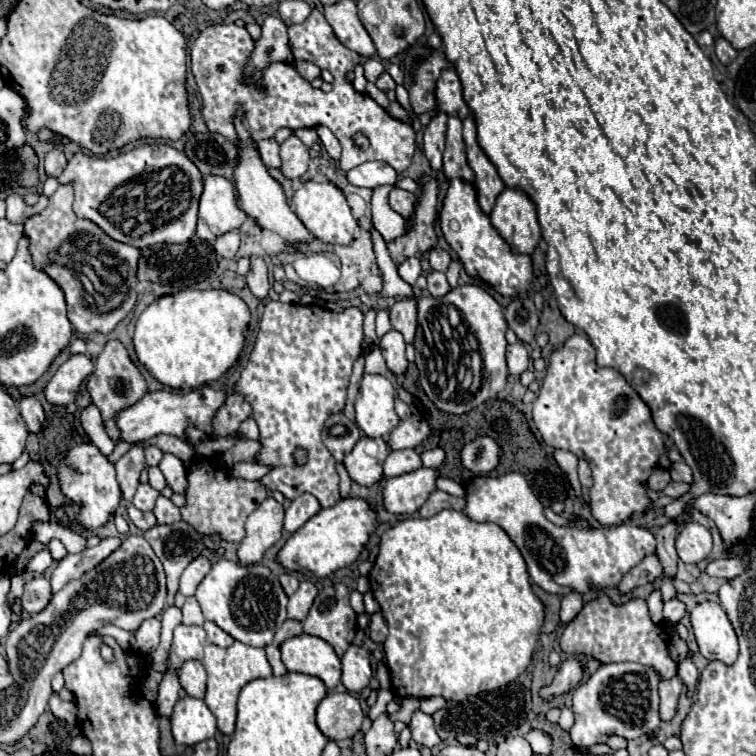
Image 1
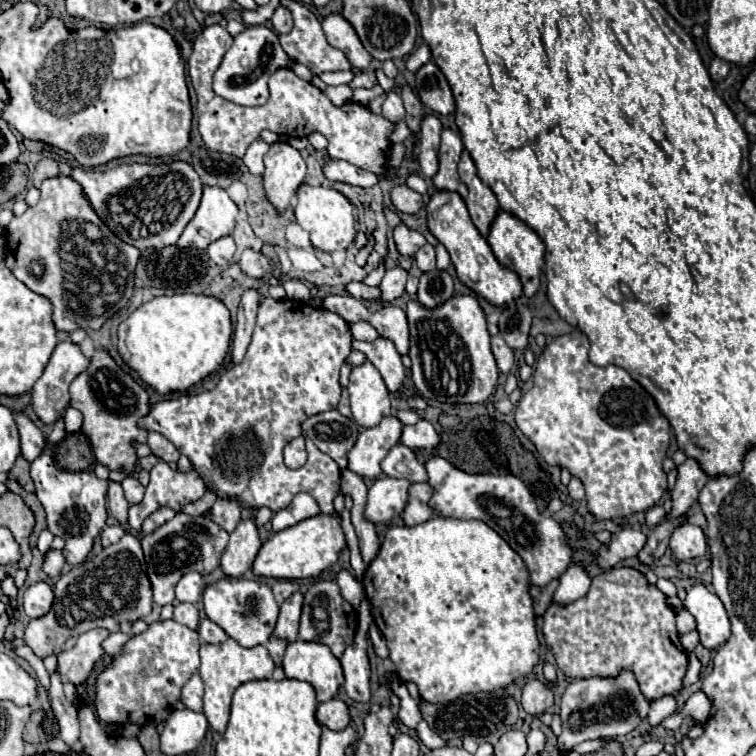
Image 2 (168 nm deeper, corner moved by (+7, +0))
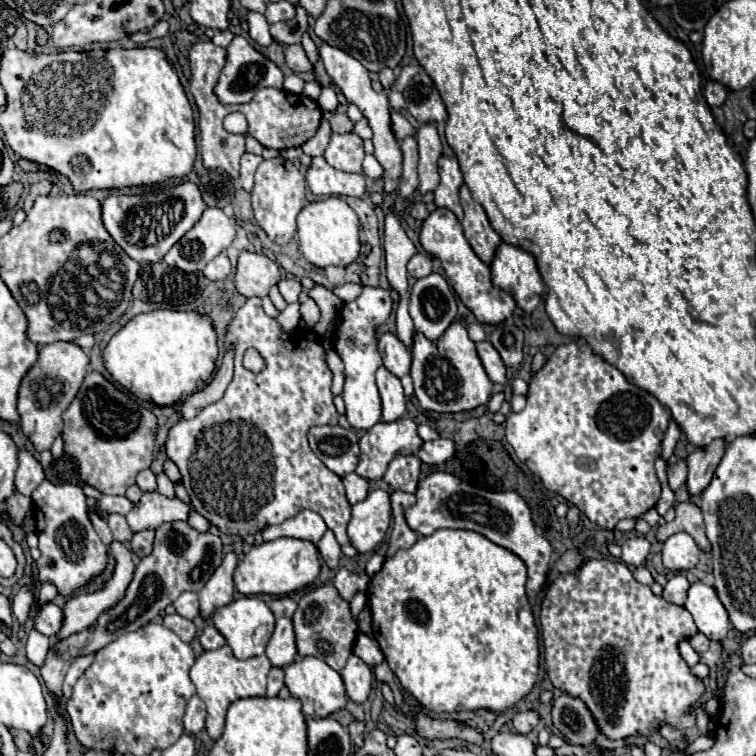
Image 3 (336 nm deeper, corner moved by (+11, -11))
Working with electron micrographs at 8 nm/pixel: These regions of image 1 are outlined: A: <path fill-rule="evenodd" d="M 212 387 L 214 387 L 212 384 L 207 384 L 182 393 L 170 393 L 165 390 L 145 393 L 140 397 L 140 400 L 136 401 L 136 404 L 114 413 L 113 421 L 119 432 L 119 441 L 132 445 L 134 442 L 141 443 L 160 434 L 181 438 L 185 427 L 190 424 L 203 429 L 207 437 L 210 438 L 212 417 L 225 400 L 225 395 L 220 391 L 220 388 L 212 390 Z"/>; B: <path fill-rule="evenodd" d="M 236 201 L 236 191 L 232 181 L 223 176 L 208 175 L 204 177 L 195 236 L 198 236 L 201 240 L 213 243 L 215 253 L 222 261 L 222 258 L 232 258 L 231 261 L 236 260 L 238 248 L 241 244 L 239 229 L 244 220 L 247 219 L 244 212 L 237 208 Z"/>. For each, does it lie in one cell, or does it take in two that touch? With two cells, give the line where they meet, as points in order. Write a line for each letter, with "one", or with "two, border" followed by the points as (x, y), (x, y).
A: one
B: two, border (238, 229), (231, 229), (222, 233), (213, 242)

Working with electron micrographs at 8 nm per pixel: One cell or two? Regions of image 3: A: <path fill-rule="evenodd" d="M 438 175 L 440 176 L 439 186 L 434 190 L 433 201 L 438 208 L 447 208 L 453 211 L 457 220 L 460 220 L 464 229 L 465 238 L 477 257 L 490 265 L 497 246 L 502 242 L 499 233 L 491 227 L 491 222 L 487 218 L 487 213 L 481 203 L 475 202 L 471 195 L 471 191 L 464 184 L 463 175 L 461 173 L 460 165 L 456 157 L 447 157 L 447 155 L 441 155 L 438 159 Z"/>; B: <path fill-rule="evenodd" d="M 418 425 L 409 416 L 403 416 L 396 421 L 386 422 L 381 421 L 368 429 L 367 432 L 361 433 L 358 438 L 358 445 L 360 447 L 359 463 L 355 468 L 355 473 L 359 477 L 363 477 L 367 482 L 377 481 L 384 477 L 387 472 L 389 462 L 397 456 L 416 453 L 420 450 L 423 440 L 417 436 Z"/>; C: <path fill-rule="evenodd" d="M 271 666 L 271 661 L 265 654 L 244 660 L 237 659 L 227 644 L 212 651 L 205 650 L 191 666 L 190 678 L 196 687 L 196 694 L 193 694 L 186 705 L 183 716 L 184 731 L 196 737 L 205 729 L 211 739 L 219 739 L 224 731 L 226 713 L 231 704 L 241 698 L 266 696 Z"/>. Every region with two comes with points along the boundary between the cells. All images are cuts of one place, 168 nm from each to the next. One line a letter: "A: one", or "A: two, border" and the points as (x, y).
A: two, border (464, 184), (458, 191), (459, 204), (463, 211), (461, 220)
B: one
C: two, border (196, 693), (205, 705), (206, 717), (204, 728)

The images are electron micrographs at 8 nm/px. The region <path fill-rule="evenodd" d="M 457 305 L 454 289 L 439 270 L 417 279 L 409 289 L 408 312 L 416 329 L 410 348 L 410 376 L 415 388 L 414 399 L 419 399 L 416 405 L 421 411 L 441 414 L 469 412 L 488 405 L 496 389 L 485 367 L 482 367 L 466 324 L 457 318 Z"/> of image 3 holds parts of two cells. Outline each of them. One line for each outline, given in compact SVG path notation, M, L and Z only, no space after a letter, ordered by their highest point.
M441 271L417 279L409 289L408 312L416 332L430 341L439 339L457 318L457 296Z
M455 318L443 335L435 341L425 338L422 333L415 332L411 345L412 362L410 376L414 386L414 399L419 399L417 407L421 411L436 413L469 412L481 405L488 405L495 391L485 367L482 367L481 358L478 358L477 347L469 338L467 326Z

